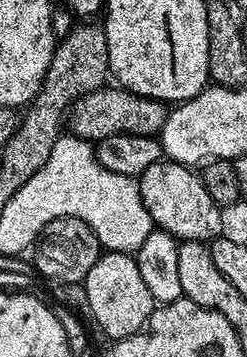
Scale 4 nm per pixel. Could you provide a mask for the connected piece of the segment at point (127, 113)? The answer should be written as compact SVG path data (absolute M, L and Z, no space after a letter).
M106 86L73 101L71 111L67 116L67 124L68 127L69 124L73 127L70 128L72 135L90 142L111 138L111 134L157 136L169 113L170 109L160 100L137 96L120 86Z

